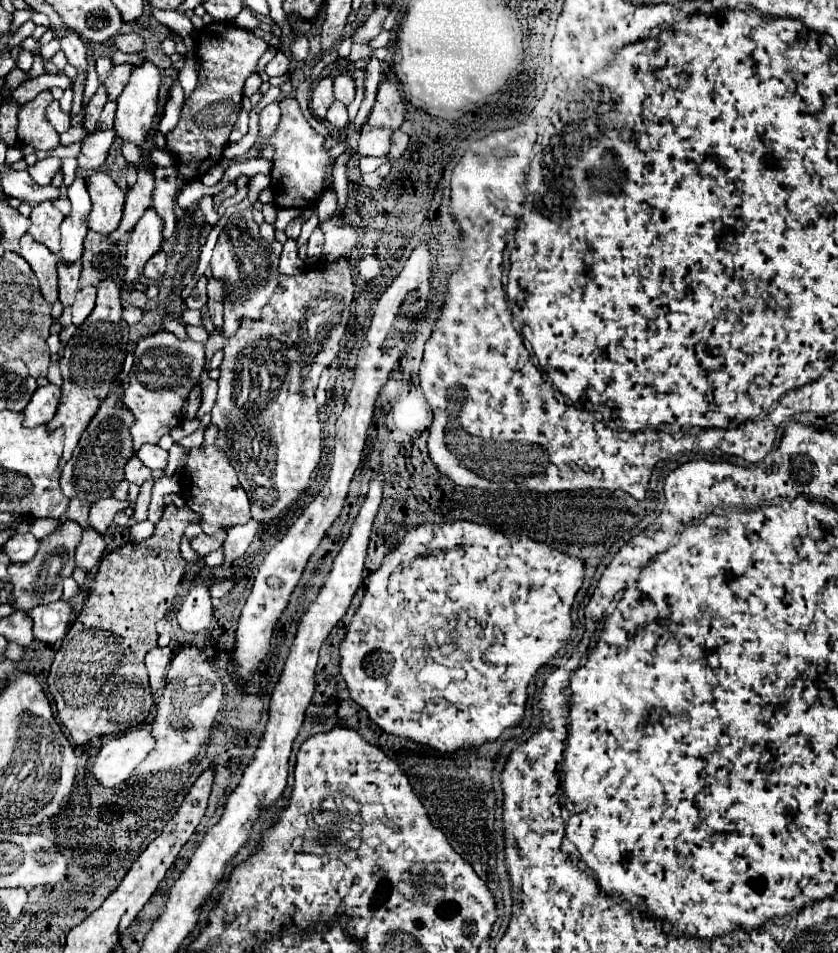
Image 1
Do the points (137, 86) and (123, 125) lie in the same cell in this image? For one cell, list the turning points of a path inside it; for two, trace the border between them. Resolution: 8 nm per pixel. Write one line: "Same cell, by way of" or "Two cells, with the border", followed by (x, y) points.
Same cell, by way of (133, 106)

